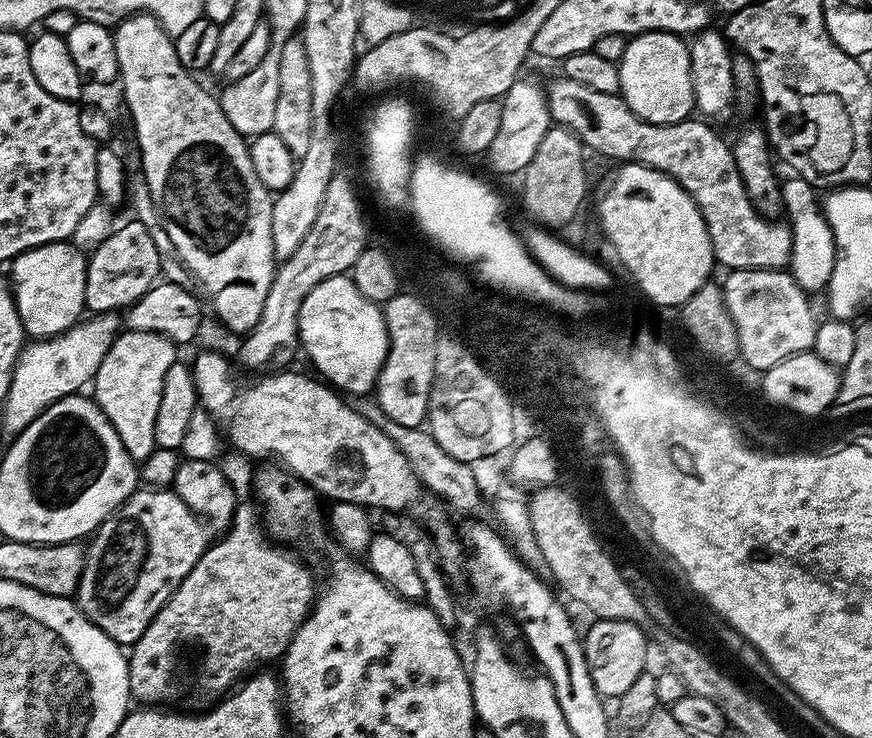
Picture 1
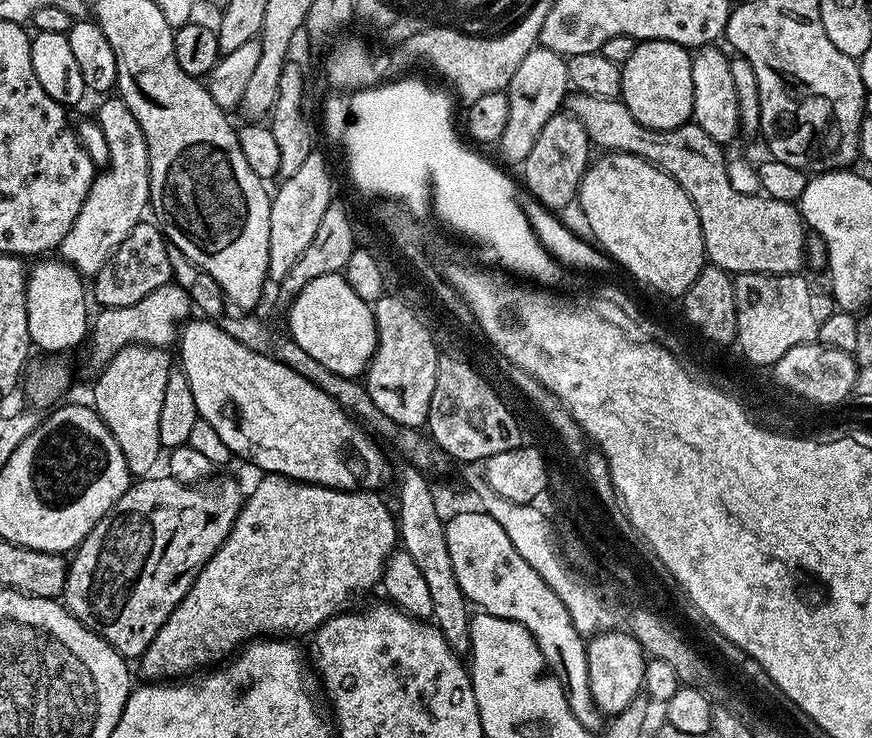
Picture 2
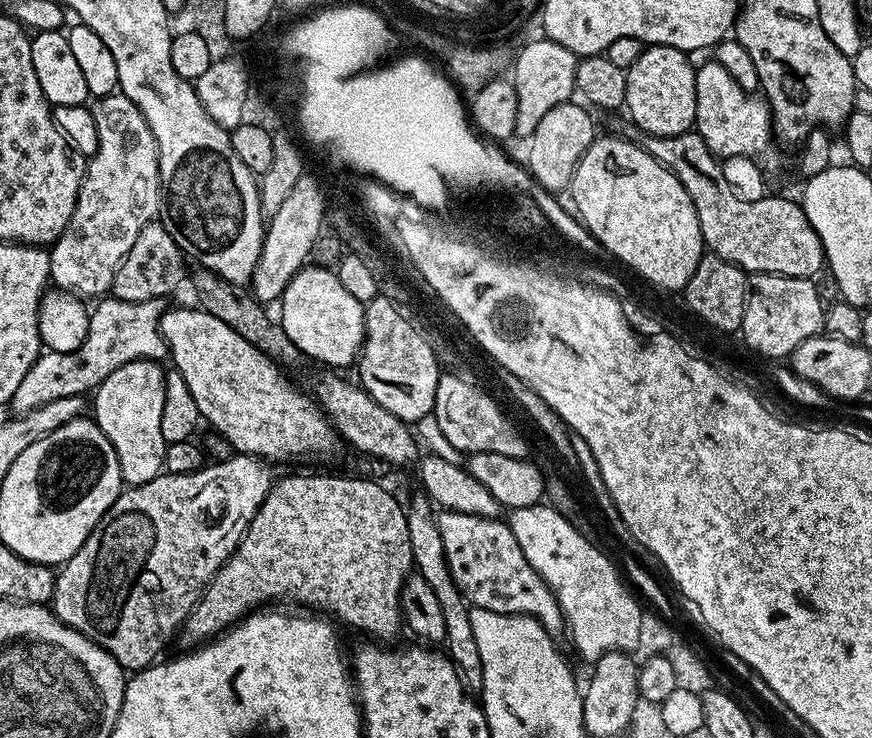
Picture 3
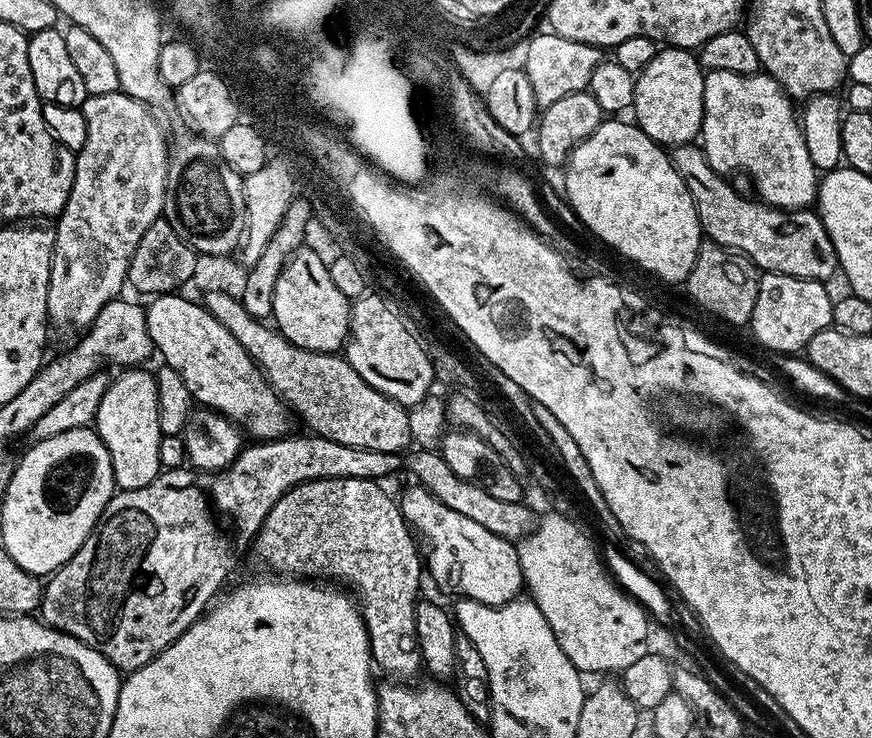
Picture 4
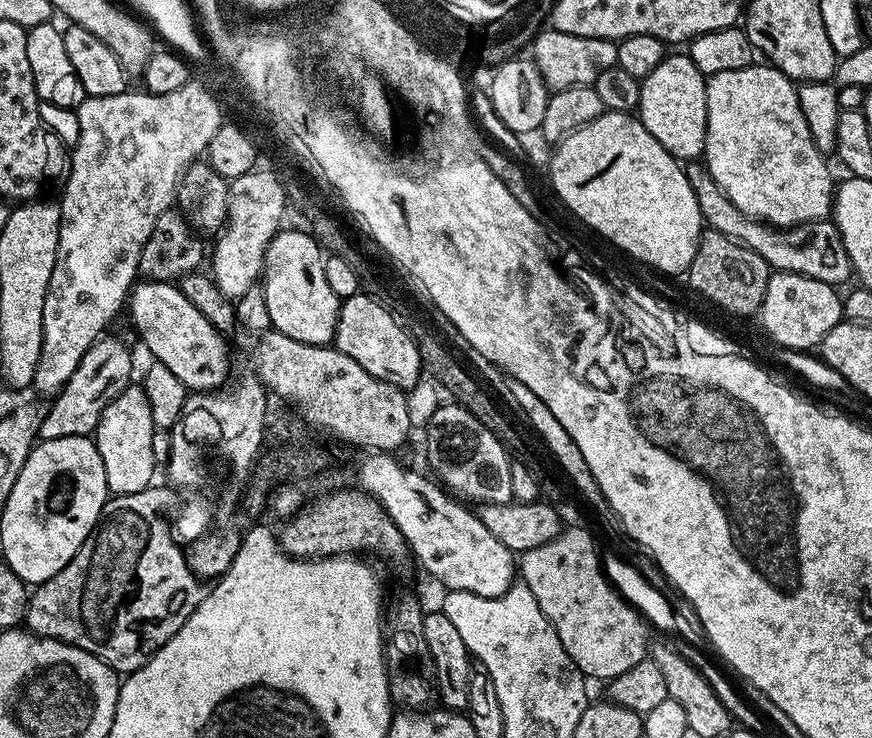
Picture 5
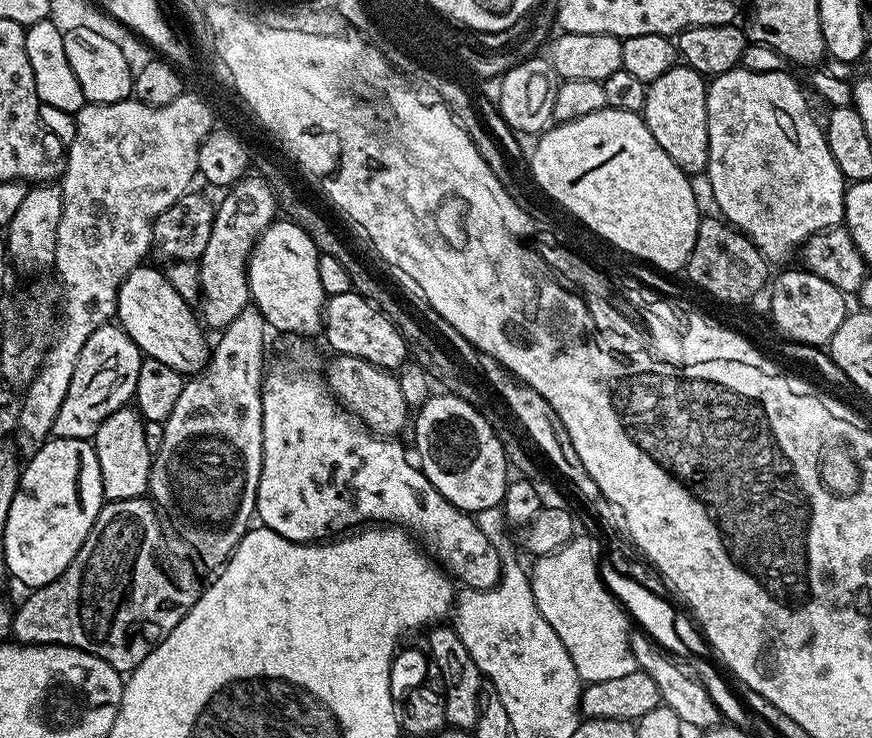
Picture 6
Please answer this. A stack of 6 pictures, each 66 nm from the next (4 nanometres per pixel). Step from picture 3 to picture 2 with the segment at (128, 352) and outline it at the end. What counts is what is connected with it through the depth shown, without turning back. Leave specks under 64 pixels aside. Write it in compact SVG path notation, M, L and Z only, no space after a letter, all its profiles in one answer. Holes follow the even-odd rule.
M175 282L158 286L158 290L150 290L150 294L146 294L142 302L134 302L134 306L100 308L90 324L90 343L87 345L89 366L93 370L104 368L110 358L118 354L118 350L131 344L149 344L155 348L171 349L171 344L173 347L177 343L178 329L193 312L194 305L190 294L181 284Z

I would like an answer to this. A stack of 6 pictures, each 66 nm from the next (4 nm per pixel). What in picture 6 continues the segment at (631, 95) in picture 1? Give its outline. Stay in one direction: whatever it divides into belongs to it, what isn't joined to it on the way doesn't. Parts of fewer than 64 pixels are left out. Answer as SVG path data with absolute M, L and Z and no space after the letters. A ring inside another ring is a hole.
M684 62L666 70L662 78L648 85L646 106L642 113L646 126L650 134L654 134L654 142L658 142L658 146L674 158L677 166L689 174L703 173L708 166L707 97L705 77Z

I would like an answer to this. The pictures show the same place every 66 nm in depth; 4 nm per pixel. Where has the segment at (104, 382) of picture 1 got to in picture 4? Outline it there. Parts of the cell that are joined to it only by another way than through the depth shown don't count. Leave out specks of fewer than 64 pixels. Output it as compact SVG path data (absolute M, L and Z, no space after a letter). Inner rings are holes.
M132 366L127 370L121 371L124 373L117 380L113 379L109 383L106 394L102 394L94 421L96 433L98 433L100 441L104 443L106 450L110 454L116 487L126 492L138 490L142 486L154 482L154 478L160 475L162 471L159 456L162 433L158 422L158 386L156 385L155 375L151 371L147 372L146 369L147 367L144 366Z

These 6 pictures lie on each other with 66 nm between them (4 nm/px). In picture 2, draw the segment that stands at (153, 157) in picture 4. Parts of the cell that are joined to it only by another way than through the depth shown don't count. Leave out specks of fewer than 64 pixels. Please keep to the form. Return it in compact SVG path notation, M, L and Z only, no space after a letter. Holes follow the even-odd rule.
M113 98L101 106L98 123L102 126L102 134L106 134L108 167L93 180L90 194L86 194L86 202L82 202L82 210L78 210L78 218L74 218L74 226L70 226L70 234L66 234L66 238L62 238L58 249L59 259L72 265L85 278L95 277L96 273L102 270L102 266L106 266L106 262L116 252L116 247L129 236L136 224L145 219L150 208L148 147L134 114L130 114L130 110L124 105L123 100Z

